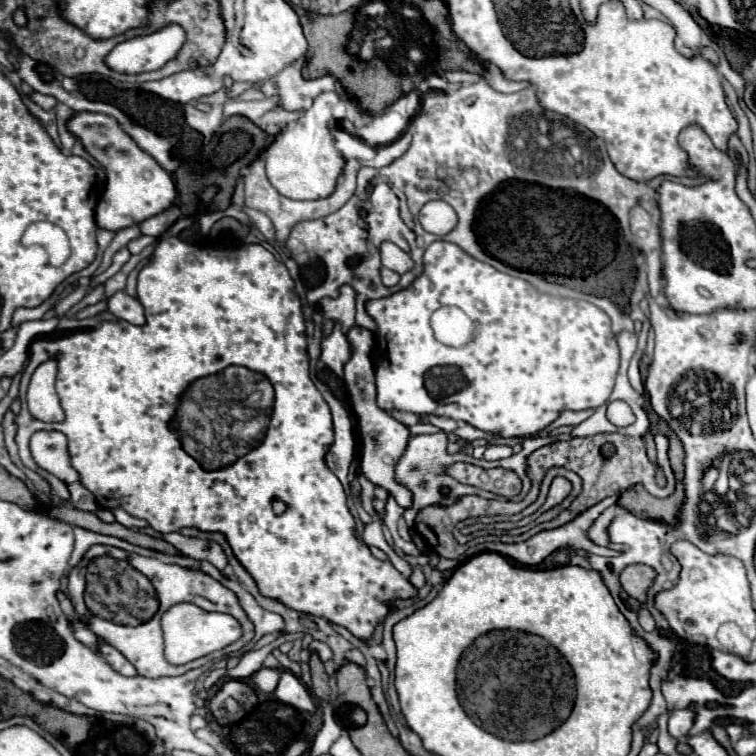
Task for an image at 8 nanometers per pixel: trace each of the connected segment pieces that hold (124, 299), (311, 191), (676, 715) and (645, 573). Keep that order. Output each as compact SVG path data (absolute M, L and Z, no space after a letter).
M115 292L109 300L107 300L107 308L115 318L121 318L129 324L135 326L143 326L145 324L145 312L143 306L133 298L127 296L125 292Z
M332 92L319 95L314 100L311 110L301 114L291 130L287 128L279 136L275 136L273 142L263 150L267 178L279 194L293 200L317 200L317 198L327 198L335 190L337 180L345 166L345 158L335 148L327 122L331 118L328 103L338 96Z
M691 708L671 712L671 716L669 716L669 734L673 738L679 740L679 738L687 736L689 726L693 726L693 710Z
M627 566L621 572L621 584L625 588L625 592L629 592L633 598L637 600L645 600L645 590L651 586L653 582L653 570L649 570L647 566Z

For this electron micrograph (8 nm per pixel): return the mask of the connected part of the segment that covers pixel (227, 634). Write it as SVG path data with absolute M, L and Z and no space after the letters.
M177 604L163 614L165 658L169 664L187 664L211 652L217 652L243 636L241 624L223 612L207 612L195 604Z

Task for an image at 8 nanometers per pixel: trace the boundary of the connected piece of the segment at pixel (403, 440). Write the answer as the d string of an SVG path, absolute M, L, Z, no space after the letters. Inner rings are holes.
M353 326L347 332L347 340L351 344L351 358L345 364L345 386L349 390L349 398L351 398L351 408L357 416L357 430L359 436L363 440L363 452L361 452L361 472L367 476L369 482L373 482L375 486L385 488L399 506L409 508L413 494L409 492L409 488L397 484L395 480L395 466L401 458L401 454L405 452L405 446L409 442L409 430L397 422L389 412L381 410L375 402L375 372L373 372L373 364L371 364L371 348L373 348L373 334L365 328ZM377 430L379 438L377 442L369 436L369 432Z

